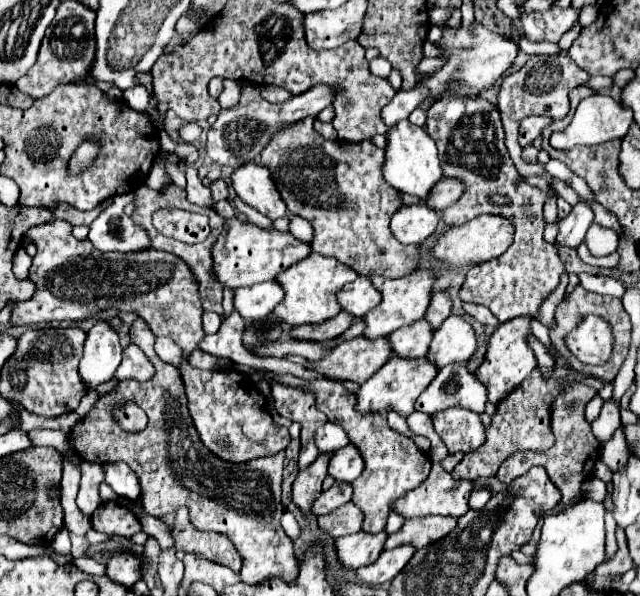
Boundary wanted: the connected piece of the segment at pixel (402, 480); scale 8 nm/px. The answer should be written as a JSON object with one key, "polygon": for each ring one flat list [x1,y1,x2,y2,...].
{"polygon":[[283,376,281,380,291,386,309,386,315,392,317,408,321,412,325,412,325,416,331,422,337,422,339,426,343,426,351,444,355,444,359,448,359,452,363,454,365,470,351,484,355,490,353,502,365,514,363,530,373,532,373,534,381,532,387,524,387,516,391,514,391,502,395,502,395,498,401,498,403,494,407,494,407,490,419,486,427,478,427,474,431,470,429,456,425,452,421,452,411,438,391,430,387,424,387,414,367,414,367,418,363,418,363,414,359,414,355,410,355,394,349,394,337,382,333,382,333,380,307,382,307,380,301,380,295,376]]}

